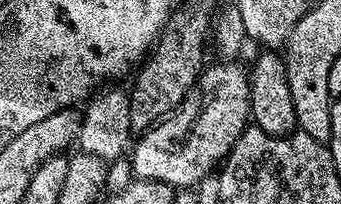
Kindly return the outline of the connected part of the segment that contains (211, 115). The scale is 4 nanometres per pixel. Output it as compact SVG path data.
M239 63L219 64L223 65L208 64L199 74L199 79L192 87L187 100L179 106L178 110L152 125L140 136L143 137L140 141L138 138L134 142L129 156L136 178L160 181L172 187L195 187L204 176L218 170L227 160L233 143L237 143L237 139L249 124L251 87L249 73L244 66L242 69L241 66L235 65Z

